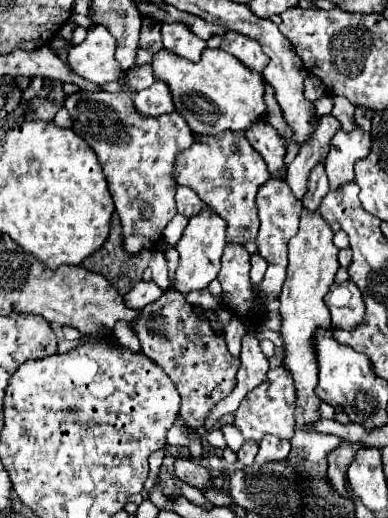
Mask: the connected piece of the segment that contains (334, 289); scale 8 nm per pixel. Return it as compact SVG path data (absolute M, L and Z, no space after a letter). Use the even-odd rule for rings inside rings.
M351 280L343 284L331 284L327 292L327 308L331 310L333 324L343 330L353 330L355 326L359 326L365 314L361 292Z

